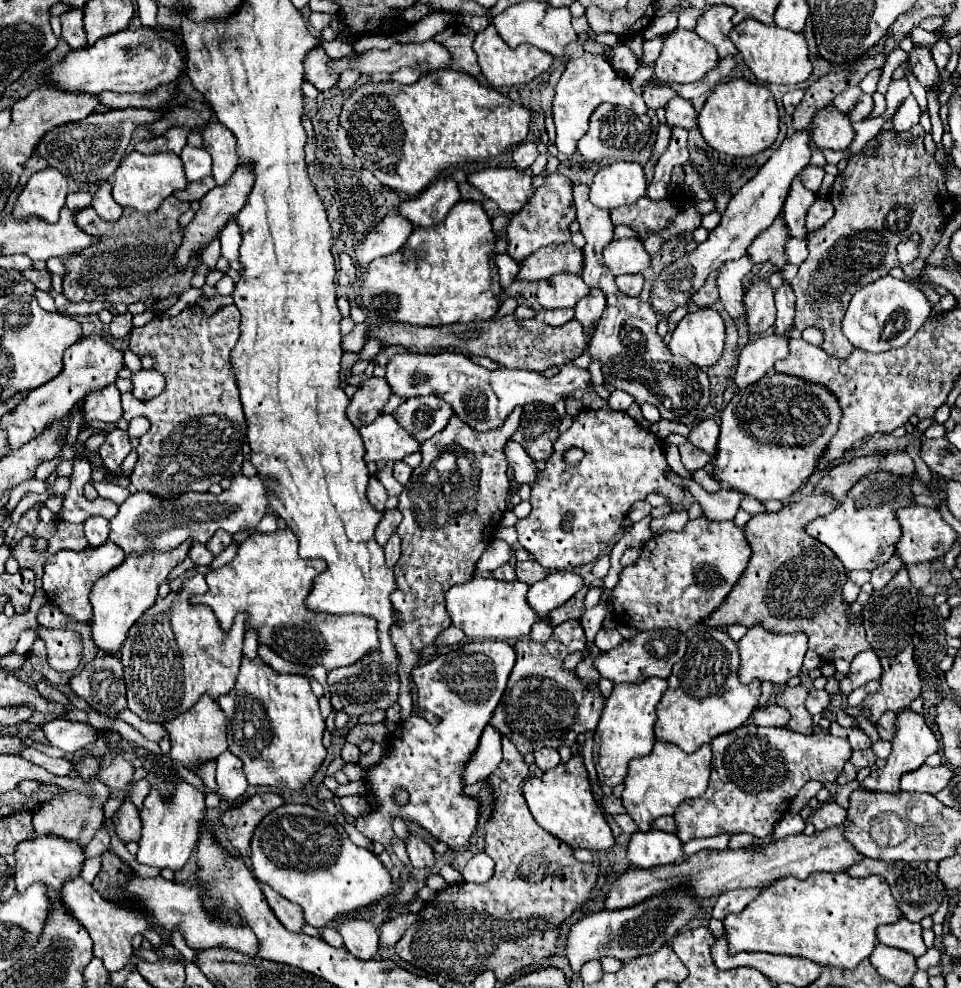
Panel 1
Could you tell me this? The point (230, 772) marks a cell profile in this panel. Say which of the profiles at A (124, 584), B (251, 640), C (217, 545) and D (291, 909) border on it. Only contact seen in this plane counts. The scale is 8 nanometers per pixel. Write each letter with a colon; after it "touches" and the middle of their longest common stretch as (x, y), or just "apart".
A: apart
B: apart
C: apart
D: apart

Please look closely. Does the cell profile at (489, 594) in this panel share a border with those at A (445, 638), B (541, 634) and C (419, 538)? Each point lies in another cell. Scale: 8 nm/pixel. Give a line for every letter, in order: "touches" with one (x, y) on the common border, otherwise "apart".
A: touches (461, 629)
B: touches (532, 627)
C: touches (445, 600)

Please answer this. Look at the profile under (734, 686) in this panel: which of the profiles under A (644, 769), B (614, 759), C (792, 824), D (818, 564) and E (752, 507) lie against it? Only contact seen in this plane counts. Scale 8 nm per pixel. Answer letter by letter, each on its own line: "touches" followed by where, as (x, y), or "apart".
A: touches (680, 747)
B: touches (655, 710)
C: apart
D: touches (714, 626)
E: apart

